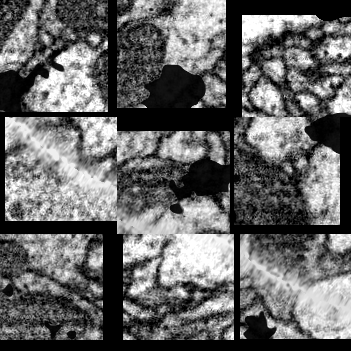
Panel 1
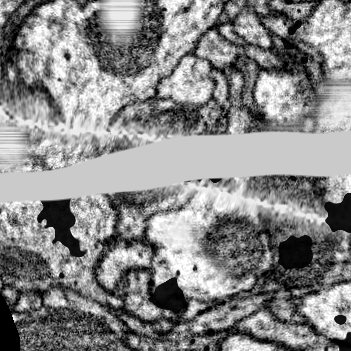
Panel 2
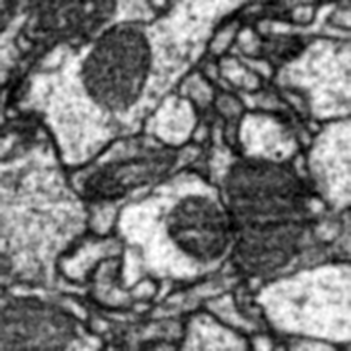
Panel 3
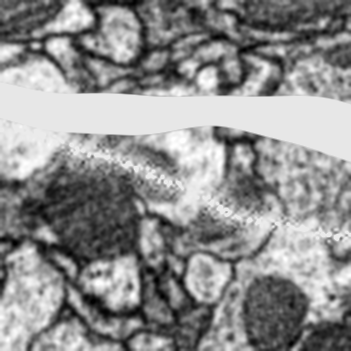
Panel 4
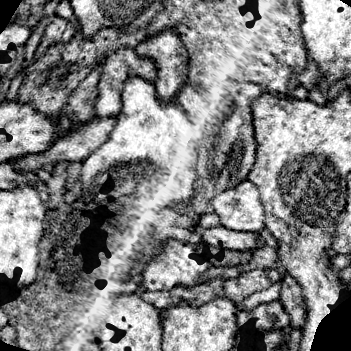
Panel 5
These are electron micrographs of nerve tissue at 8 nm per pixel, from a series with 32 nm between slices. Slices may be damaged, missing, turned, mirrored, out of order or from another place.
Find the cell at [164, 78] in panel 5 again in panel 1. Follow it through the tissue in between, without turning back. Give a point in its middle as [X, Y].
[131, 250]

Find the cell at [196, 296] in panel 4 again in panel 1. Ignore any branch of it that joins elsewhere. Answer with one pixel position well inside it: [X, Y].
[187, 145]

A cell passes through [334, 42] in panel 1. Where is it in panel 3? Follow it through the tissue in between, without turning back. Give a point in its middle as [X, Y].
[303, 14]

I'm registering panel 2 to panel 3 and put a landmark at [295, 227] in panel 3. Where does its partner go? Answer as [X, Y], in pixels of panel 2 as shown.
[335, 237]

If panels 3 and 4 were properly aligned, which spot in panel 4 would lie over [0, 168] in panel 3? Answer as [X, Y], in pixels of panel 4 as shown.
[349, 199]

